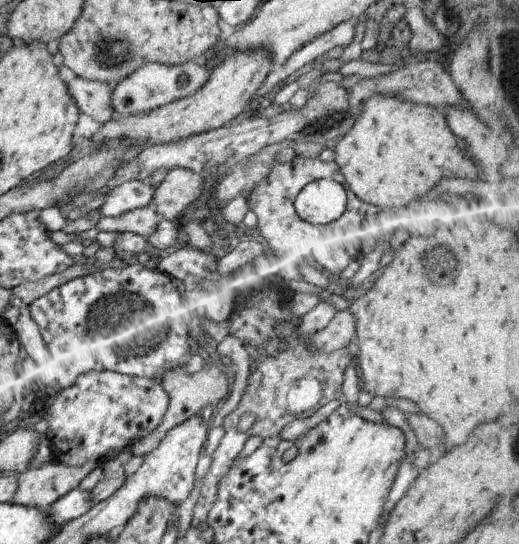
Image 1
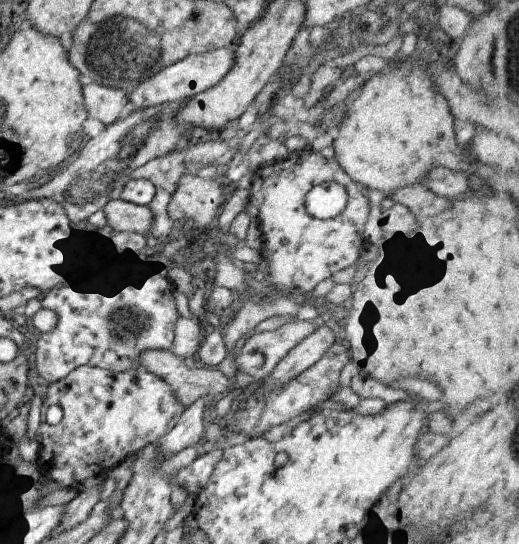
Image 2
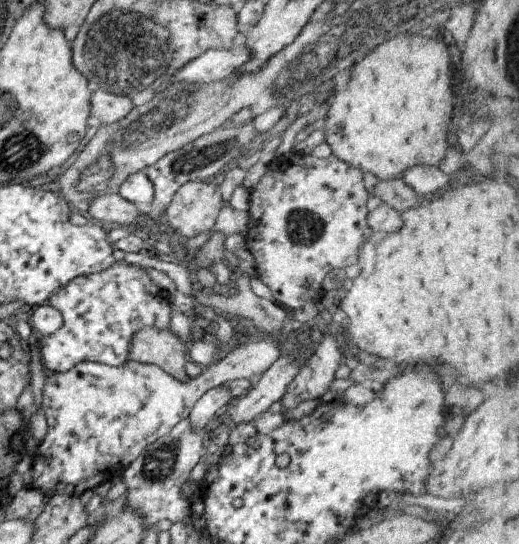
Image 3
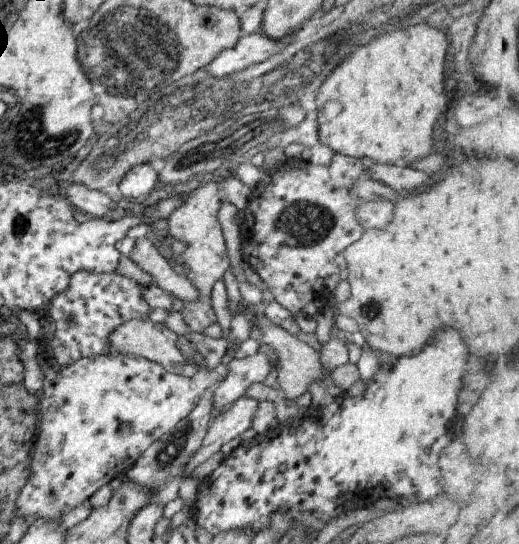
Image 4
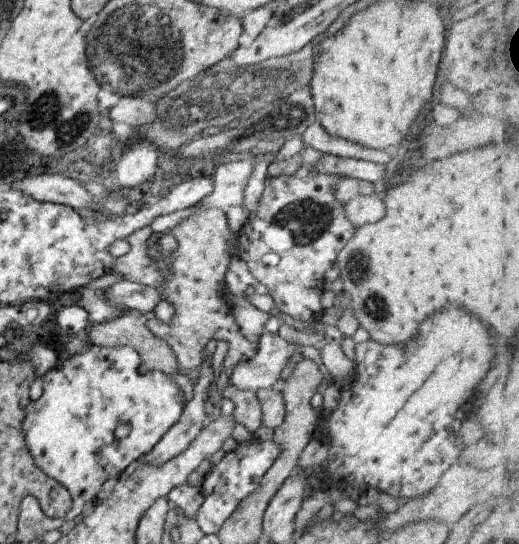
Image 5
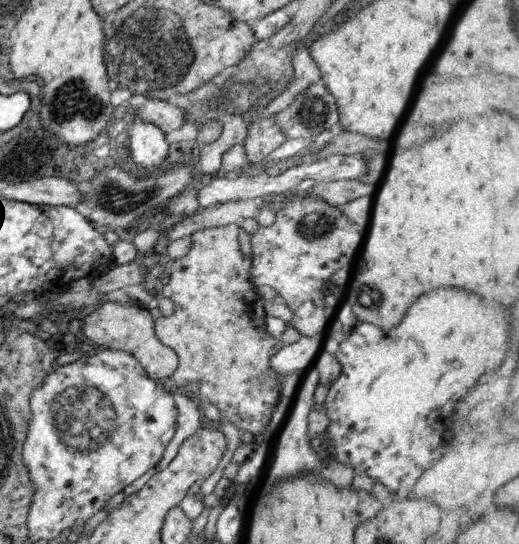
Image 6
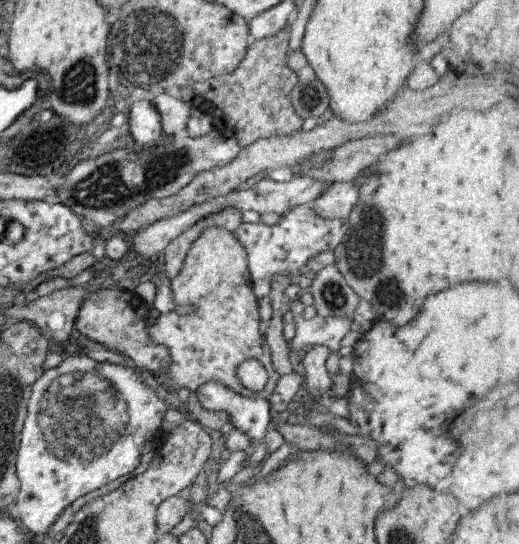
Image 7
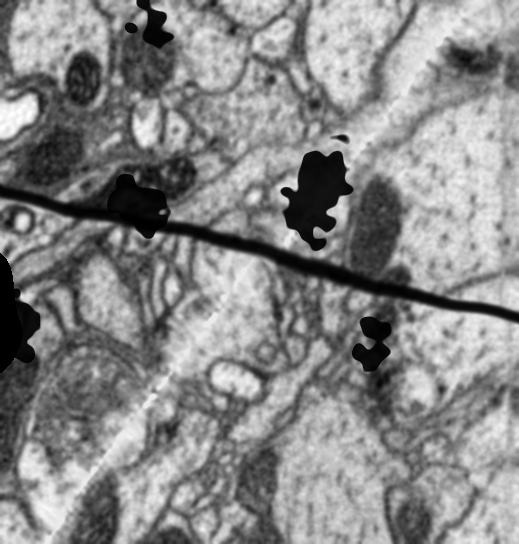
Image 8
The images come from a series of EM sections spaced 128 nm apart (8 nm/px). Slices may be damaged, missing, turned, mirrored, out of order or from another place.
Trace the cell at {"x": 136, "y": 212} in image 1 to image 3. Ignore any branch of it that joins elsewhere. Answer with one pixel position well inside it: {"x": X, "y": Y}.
{"x": 106, "y": 209}

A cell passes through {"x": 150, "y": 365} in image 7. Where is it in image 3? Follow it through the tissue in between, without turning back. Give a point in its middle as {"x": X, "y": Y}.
{"x": 158, "y": 346}

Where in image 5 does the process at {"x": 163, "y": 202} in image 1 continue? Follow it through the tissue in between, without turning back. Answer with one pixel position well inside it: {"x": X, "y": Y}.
{"x": 200, "y": 264}

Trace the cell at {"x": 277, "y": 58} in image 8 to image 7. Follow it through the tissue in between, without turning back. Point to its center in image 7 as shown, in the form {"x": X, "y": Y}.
{"x": 270, "y": 23}

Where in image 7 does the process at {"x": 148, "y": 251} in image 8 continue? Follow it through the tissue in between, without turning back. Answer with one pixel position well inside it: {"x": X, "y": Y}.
{"x": 266, "y": 196}

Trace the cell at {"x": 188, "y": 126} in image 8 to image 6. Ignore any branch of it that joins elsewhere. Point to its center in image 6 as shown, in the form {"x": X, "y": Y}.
{"x": 162, "y": 114}

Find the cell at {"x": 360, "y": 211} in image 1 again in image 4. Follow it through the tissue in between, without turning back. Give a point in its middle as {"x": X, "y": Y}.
{"x": 297, "y": 224}

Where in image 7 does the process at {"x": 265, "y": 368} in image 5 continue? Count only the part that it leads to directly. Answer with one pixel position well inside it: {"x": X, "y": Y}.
{"x": 328, "y": 332}

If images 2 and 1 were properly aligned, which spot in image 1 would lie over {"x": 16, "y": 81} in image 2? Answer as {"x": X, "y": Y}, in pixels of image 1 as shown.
{"x": 10, "y": 83}

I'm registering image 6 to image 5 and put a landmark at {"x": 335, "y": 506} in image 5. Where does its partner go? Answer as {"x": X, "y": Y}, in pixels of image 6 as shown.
{"x": 320, "y": 499}

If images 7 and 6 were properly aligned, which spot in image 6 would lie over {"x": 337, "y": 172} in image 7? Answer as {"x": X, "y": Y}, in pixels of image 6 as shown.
{"x": 351, "y": 178}

